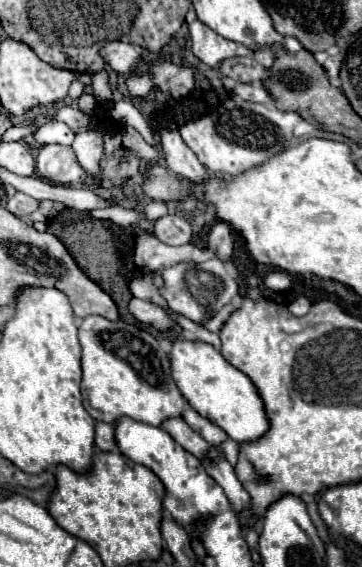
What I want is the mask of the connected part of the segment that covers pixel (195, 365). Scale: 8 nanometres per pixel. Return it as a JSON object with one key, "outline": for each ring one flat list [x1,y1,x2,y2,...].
{"outline":[[176,339,170,351,170,371,182,397,194,407,202,417,210,419,226,431,226,435,238,443,256,441,268,431,268,419,264,413,264,403,252,385,252,381,232,367,220,351,204,341]]}

